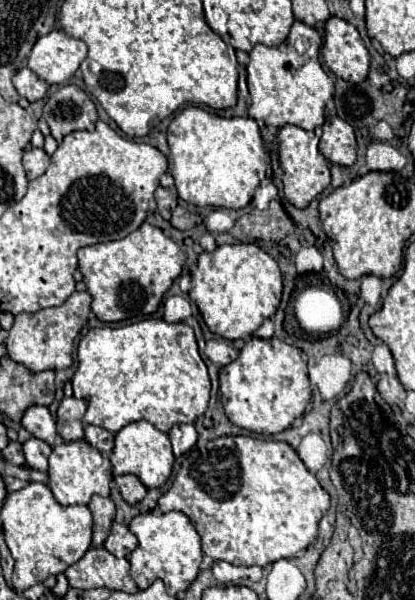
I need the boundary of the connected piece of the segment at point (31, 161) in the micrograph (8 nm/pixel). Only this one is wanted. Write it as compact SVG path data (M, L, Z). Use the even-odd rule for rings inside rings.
M29 149L23 153L23 167L25 167L29 181L43 175L47 171L49 163L51 163L51 159L43 149Z

